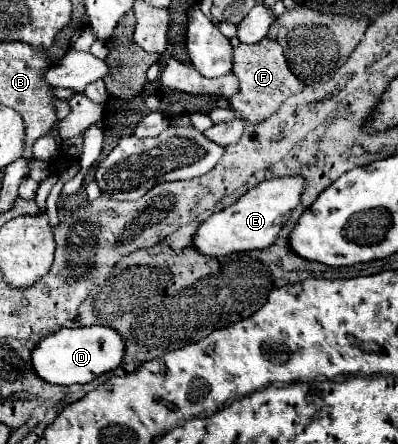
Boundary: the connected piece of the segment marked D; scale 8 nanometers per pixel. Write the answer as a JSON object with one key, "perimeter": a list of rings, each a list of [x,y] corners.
{"perimeter":[[[90,325],[90,327],[74,327],[60,329],[54,335],[44,337],[32,353],[32,365],[38,377],[54,385],[74,385],[74,383],[90,383],[102,373],[114,371],[122,365],[126,355],[124,337],[118,335],[112,327],[106,325]]]}

